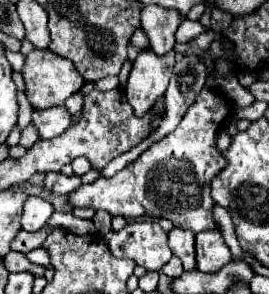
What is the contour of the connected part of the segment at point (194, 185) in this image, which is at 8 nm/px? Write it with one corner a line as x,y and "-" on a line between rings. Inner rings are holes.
204,87
186,111
186,117
182,117
172,133
148,147
134,163
130,163
114,177
100,177
94,183
80,185
74,193
68,195
68,203
72,207
90,207
94,211
104,209
110,215
122,215
126,219
164,217
170,219
174,227
190,229
194,233
214,229
214,201
210,197
210,181
222,167
226,167
226,159
216,149
216,133
228,115
230,103
226,97
214,89

